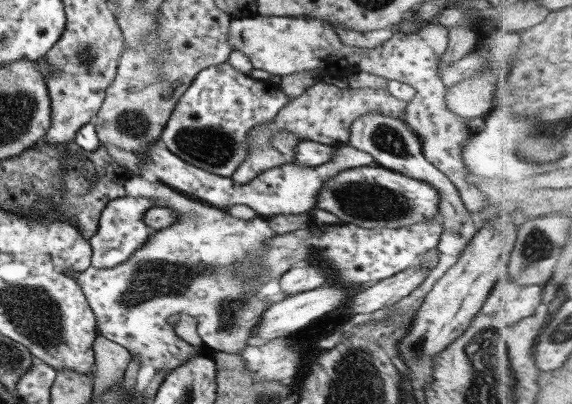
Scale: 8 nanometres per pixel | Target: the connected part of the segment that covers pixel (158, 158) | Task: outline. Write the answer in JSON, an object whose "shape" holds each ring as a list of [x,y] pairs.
{"shape":[[[160,138],[146,149],[146,159],[142,161],[139,175],[142,176],[147,171],[153,171],[159,182],[163,182],[174,190],[178,190],[209,206],[227,210],[235,205],[246,205],[256,211],[258,216],[269,218],[279,214],[309,212],[315,208],[317,195],[330,177],[336,177],[338,173],[353,167],[373,165],[375,165],[374,157],[369,153],[355,149],[348,143],[338,144],[335,145],[334,156],[331,161],[323,163],[323,165],[311,167],[286,161],[283,165],[259,173],[257,177],[247,183],[236,184],[231,178],[209,173],[183,161],[174,153],[171,153]]]}

